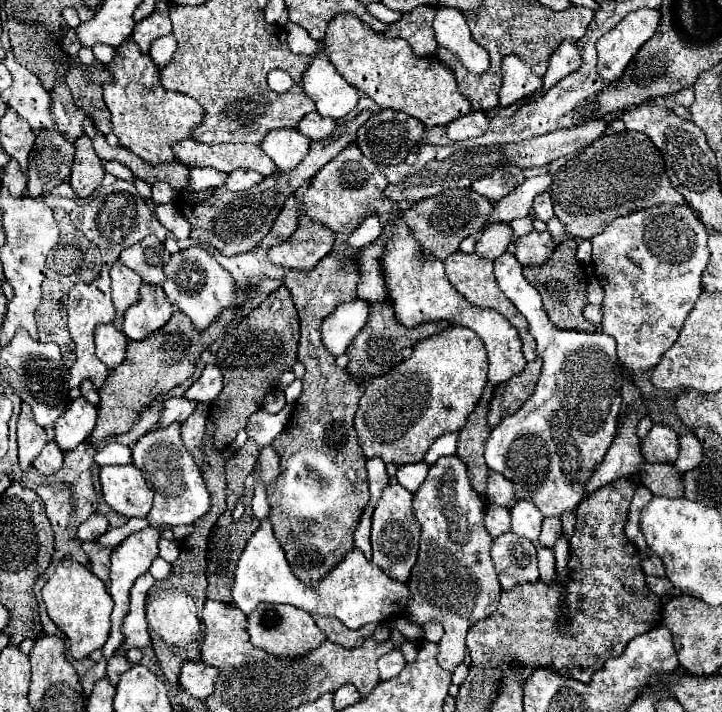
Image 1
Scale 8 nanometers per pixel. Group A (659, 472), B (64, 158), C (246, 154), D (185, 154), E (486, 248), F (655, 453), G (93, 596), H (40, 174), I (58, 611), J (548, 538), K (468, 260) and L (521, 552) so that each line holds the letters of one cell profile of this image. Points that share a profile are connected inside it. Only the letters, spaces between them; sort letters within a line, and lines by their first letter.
A
B H
C D
E
F
G I
J
K
L

